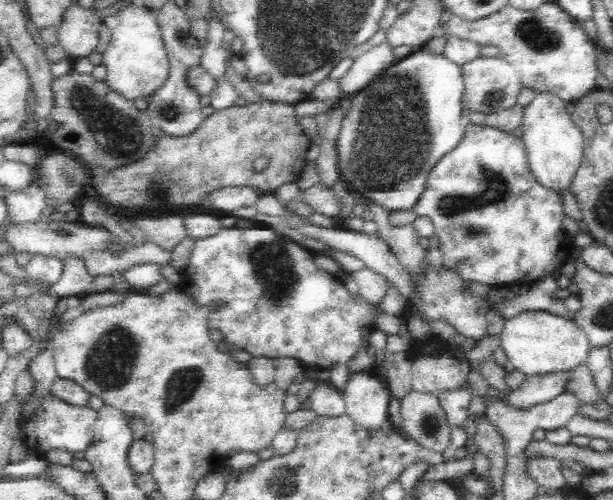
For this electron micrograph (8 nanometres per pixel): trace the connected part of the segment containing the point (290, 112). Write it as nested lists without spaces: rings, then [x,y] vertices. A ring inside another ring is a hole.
[[[267,99],[254,101],[254,103],[247,102],[245,105],[234,104],[226,109],[215,110],[204,118],[201,126],[188,137],[162,135],[158,143],[152,147],[152,151],[149,151],[148,157],[144,157],[144,161],[120,167],[116,171],[108,171],[92,164],[90,166],[92,185],[99,195],[108,199],[111,205],[139,209],[145,209],[148,205],[152,207],[152,211],[168,205],[180,205],[182,209],[184,207],[195,209],[199,199],[205,193],[219,187],[244,186],[253,189],[259,195],[276,193],[282,185],[297,181],[307,162],[305,157],[311,145],[310,138],[298,121],[300,121],[300,114],[295,104]],[[262,155],[269,157],[270,161],[266,168],[255,171],[254,160]]]

